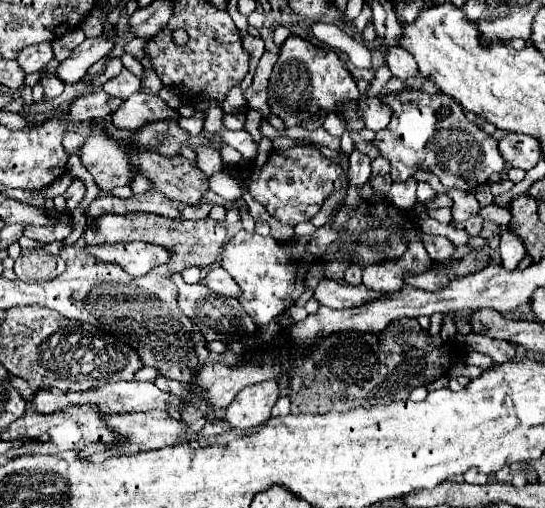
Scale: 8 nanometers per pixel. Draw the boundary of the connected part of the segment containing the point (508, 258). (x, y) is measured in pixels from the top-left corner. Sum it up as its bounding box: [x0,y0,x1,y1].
[501,232,525,270]

